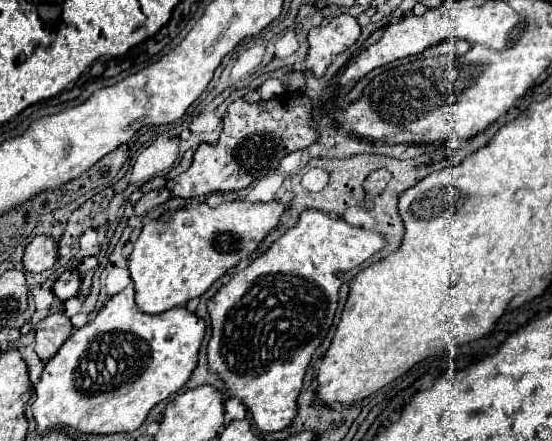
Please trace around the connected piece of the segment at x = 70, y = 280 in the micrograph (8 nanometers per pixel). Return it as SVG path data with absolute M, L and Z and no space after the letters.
M70 269L70 271L64 271L56 283L54 283L54 293L60 301L66 301L70 297L76 297L76 293L80 291L80 273L76 269Z

